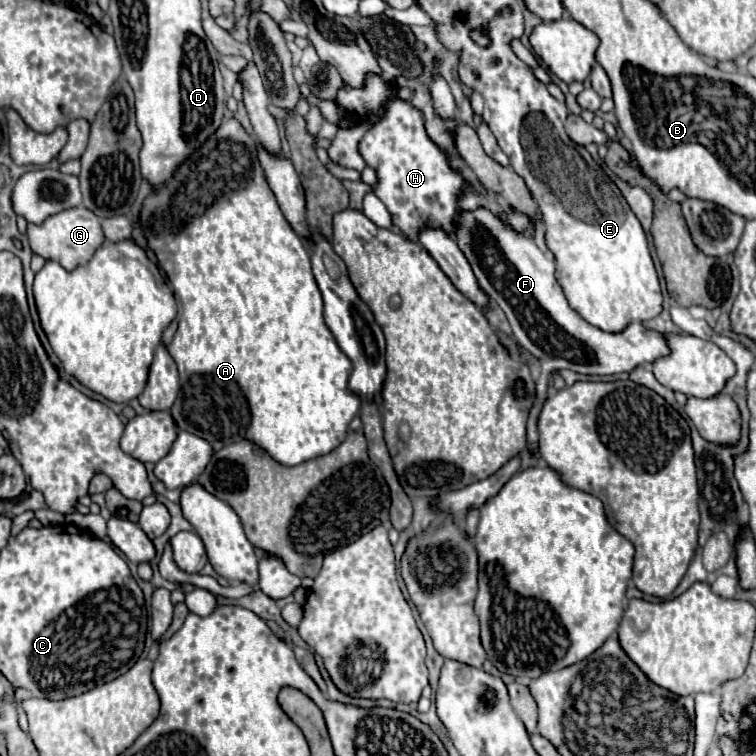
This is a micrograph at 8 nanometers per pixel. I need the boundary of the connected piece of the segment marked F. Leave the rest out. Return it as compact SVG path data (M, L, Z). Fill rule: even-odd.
M490 209L458 211L454 217L454 237L480 287L506 313L514 339L540 361L540 389L544 389L552 371L570 369L584 375L614 375L630 371L644 361L652 363L652 359L660 355L668 355L662 333L650 331L638 321L632 321L620 333L608 333L584 321L568 305L554 277L554 263L544 257L530 233L514 231L506 219L496 217Z

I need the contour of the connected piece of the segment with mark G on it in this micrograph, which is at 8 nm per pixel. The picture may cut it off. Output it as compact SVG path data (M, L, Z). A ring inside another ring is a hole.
M78 205L78 207L64 209L56 215L48 217L40 225L30 223L28 225L28 241L36 255L40 255L48 261L60 263L66 271L74 271L78 265L84 265L90 261L90 257L106 241L106 237L102 233L102 219L92 215L92 211L88 211L84 205Z

